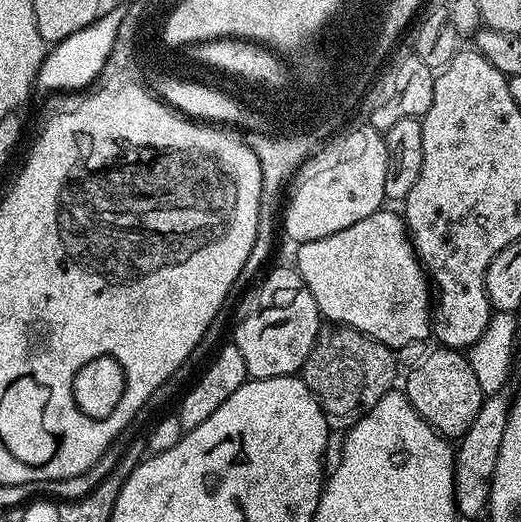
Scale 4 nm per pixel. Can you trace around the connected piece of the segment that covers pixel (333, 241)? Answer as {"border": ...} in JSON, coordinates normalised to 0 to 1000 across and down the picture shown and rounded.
{"border":[[[733,397],[704,412],[704,420],[689,420],[689,427],[674,427],[674,435],[643,443],[643,450],[580,462],[568,477],[570,525],[582,542],[589,542],[608,592],[626,617],[685,630],[756,672],[768,672],[791,653],[808,653],[816,644],[825,644],[827,540],[808,498],[800,494],[800,483],[793,479],[793,460],[785,454],[785,439],[768,406],[752,408],[747,397]]]}

